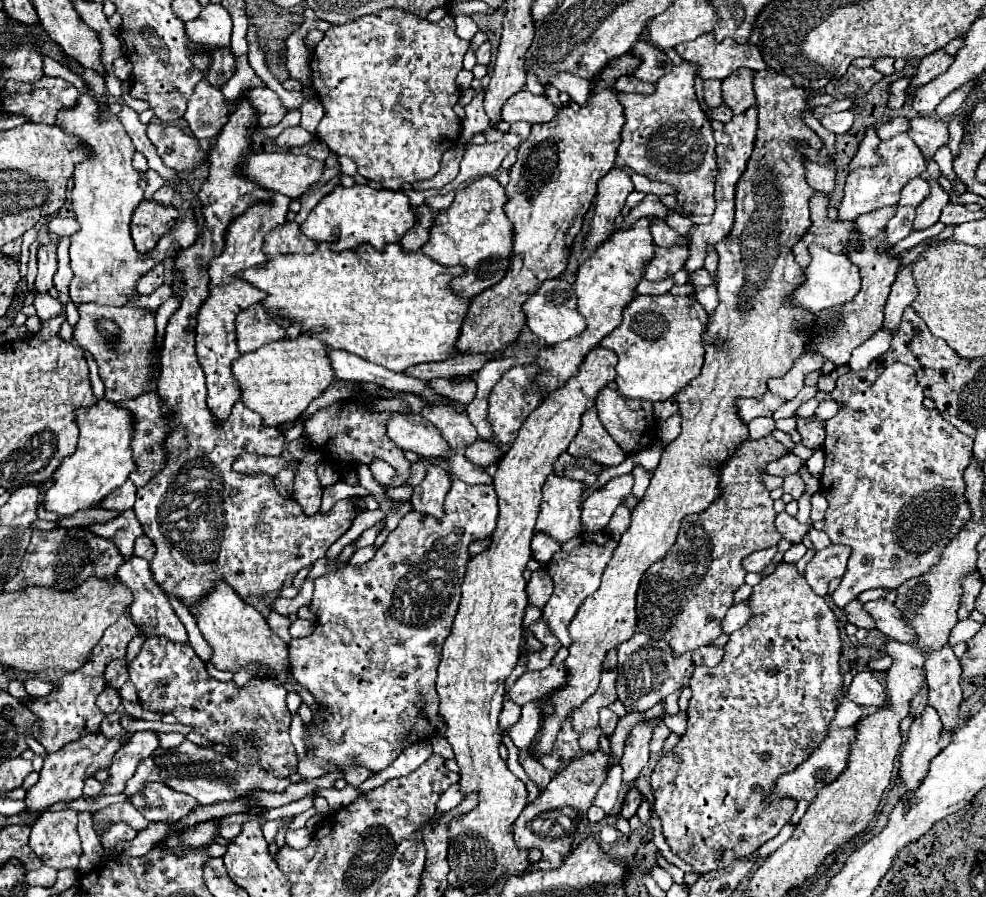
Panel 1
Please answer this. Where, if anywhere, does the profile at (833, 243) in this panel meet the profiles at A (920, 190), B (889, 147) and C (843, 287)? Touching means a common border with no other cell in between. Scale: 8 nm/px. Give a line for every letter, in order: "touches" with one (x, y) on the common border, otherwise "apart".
A: apart
B: touches (846, 221)
C: touches (827, 249)

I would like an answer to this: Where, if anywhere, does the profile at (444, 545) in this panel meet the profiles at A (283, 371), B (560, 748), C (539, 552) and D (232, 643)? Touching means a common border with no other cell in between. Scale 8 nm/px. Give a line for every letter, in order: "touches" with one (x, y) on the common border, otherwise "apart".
A: apart
B: apart
C: apart
D: touches (288, 655)

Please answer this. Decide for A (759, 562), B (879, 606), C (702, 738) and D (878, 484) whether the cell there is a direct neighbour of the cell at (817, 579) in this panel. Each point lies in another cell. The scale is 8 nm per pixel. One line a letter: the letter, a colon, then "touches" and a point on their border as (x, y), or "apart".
A: apart
B: apart
C: touches (813, 589)
D: touches (849, 556)

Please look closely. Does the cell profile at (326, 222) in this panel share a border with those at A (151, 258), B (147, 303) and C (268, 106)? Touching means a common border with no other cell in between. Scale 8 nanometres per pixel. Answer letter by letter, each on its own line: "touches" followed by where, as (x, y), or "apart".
A: apart
B: apart
C: apart

